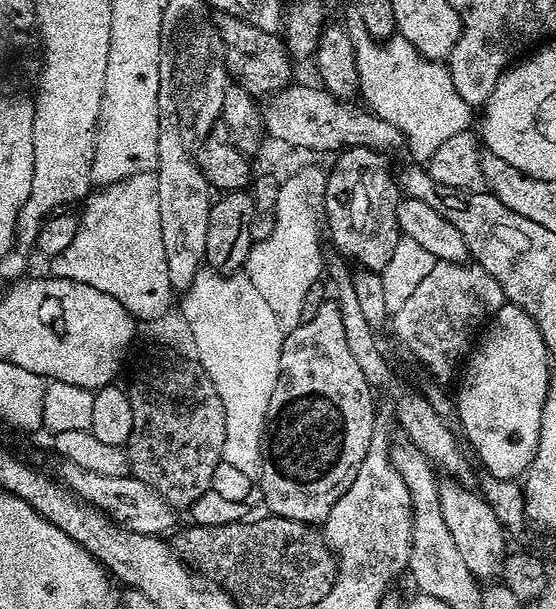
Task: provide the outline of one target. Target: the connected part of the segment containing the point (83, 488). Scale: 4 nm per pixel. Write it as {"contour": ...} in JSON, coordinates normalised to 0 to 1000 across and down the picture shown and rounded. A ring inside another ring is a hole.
{"contour":[[[119,754],[108,760],[112,764],[104,767],[101,782],[110,795],[147,823],[185,839],[209,862],[218,862],[225,869],[255,875],[266,882],[286,883],[309,877],[320,867],[317,849],[320,844],[315,841],[313,831],[302,829],[279,805],[264,800],[264,793],[257,793],[248,783],[174,778],[167,772],[156,772]]]}

